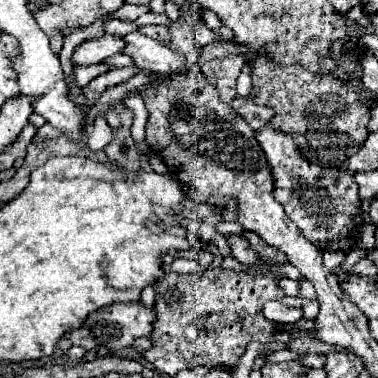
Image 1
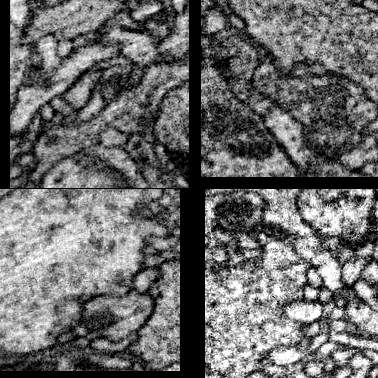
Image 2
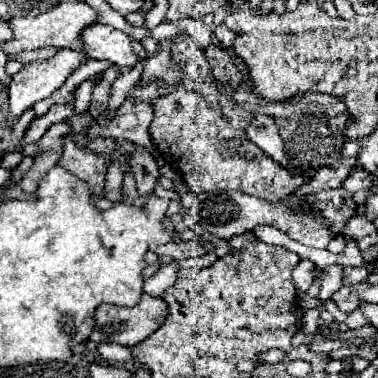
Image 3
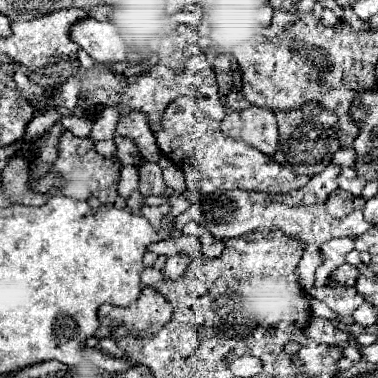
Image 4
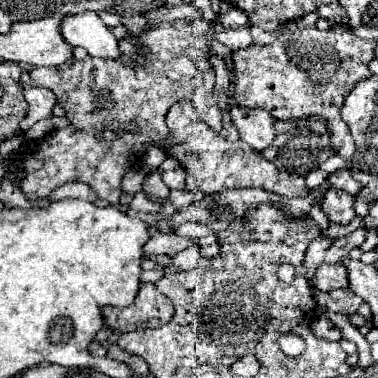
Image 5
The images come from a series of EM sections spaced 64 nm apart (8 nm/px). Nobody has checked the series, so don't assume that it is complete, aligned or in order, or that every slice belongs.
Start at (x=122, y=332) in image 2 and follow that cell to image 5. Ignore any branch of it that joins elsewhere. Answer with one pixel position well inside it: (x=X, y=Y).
(x=151, y=310)

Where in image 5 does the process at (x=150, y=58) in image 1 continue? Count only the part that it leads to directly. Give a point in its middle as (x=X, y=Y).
(x=87, y=31)

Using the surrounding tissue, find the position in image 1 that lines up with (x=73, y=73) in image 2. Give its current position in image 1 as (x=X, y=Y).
(x=64, y=75)

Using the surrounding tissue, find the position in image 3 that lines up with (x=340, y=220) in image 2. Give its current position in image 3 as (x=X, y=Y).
(x=325, y=220)

